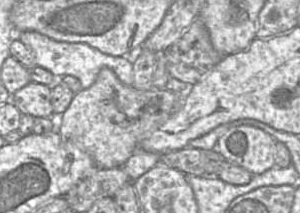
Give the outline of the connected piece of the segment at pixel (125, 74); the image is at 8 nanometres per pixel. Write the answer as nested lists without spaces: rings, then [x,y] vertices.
[[[35,31],[16,32],[16,37],[32,51],[35,64],[50,71],[56,79],[71,75],[79,79],[83,89],[87,89],[95,82],[100,70],[108,67],[123,84],[127,86],[133,84],[133,63],[129,60],[129,54],[126,56],[112,56],[86,43],[56,41]]]

